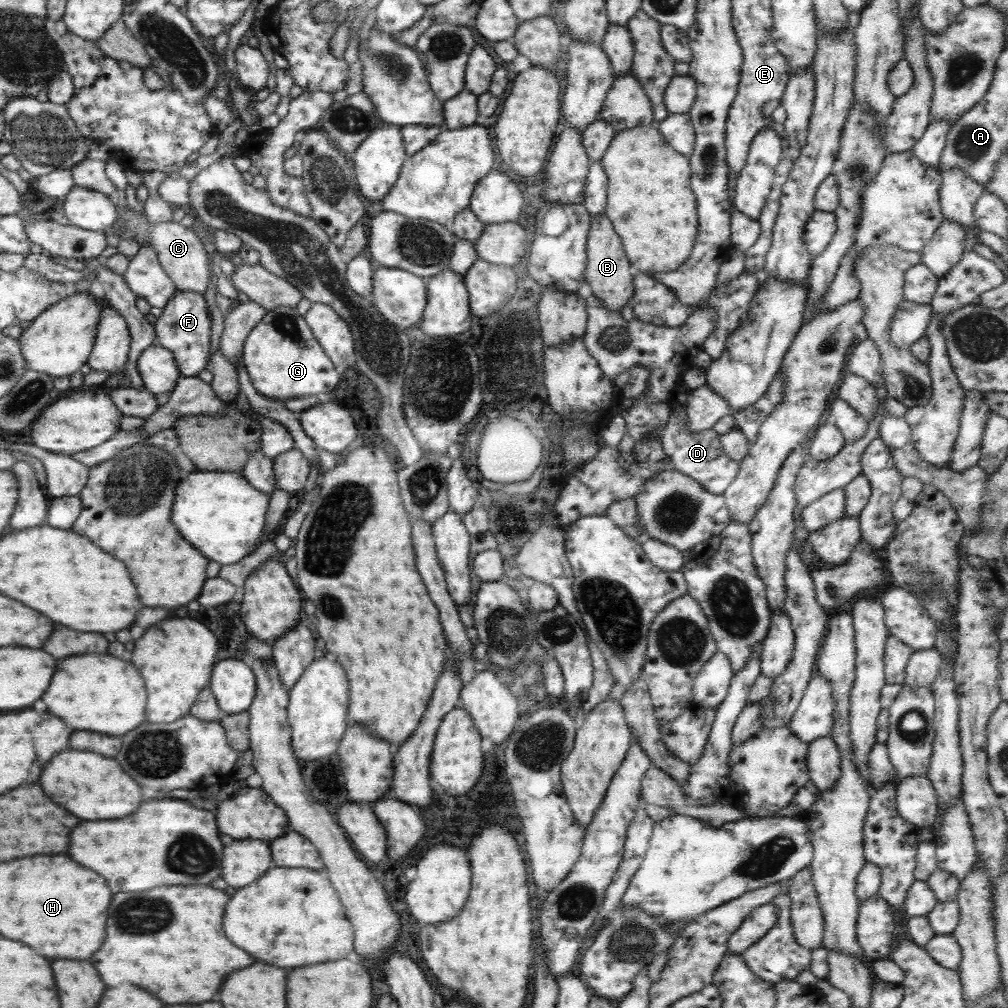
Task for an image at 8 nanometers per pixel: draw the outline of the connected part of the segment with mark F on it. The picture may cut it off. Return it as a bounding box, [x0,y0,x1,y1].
[154,290,212,375]

